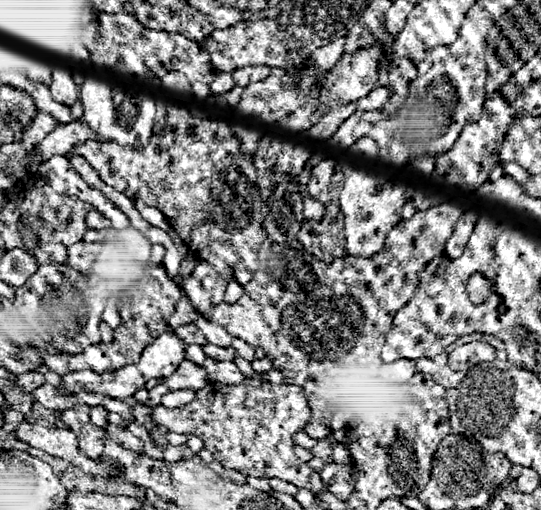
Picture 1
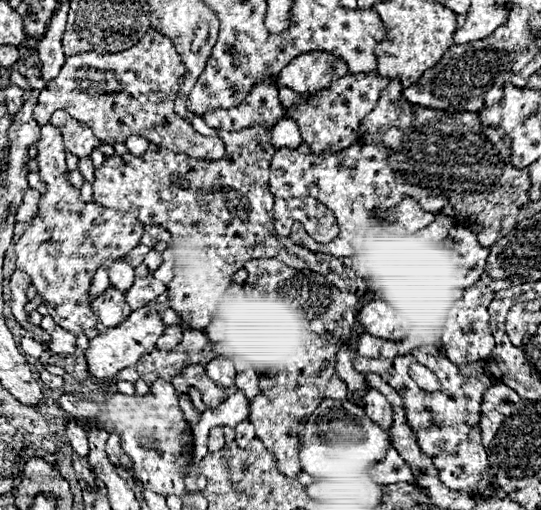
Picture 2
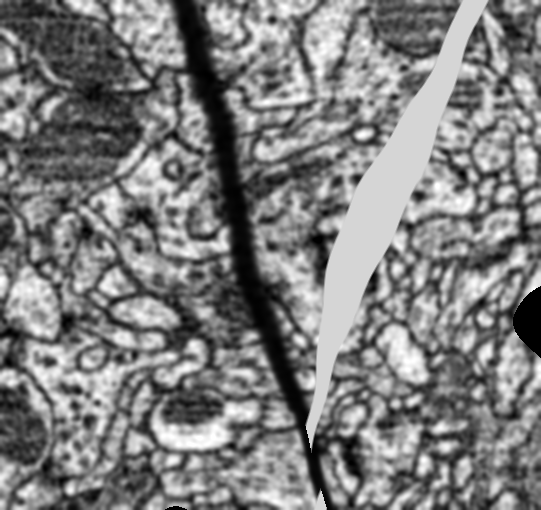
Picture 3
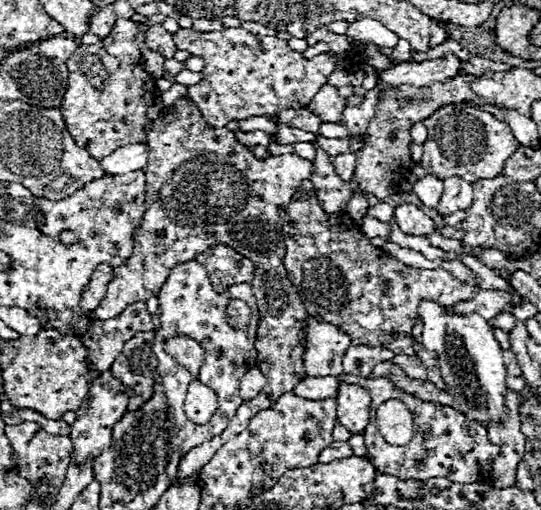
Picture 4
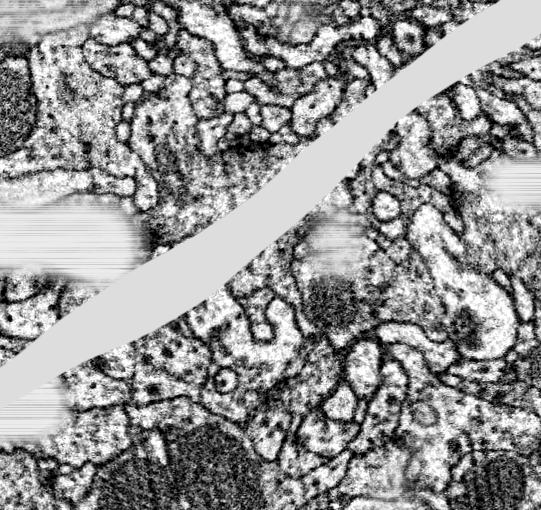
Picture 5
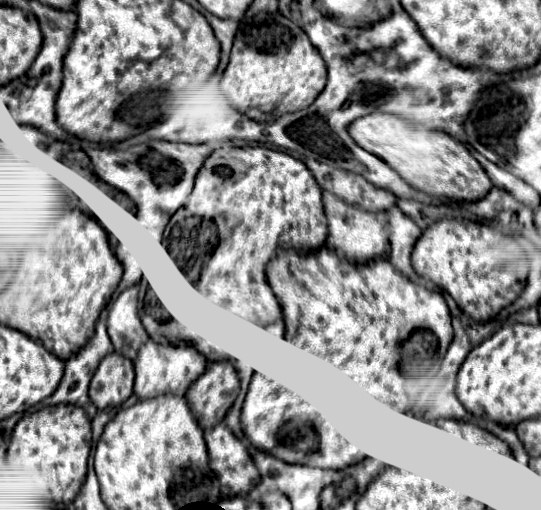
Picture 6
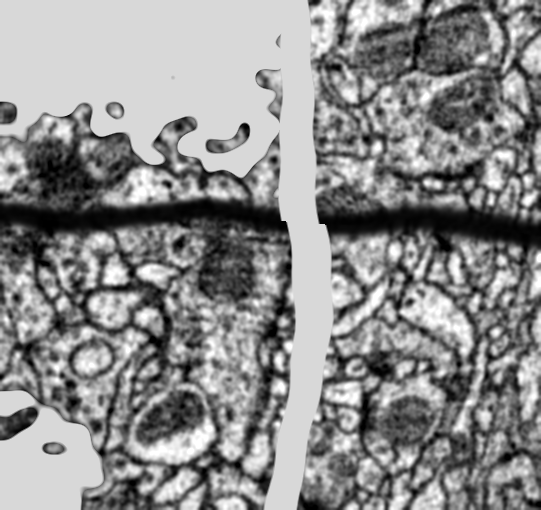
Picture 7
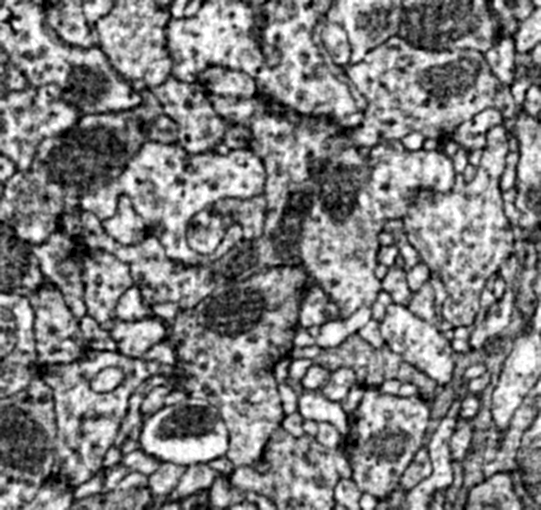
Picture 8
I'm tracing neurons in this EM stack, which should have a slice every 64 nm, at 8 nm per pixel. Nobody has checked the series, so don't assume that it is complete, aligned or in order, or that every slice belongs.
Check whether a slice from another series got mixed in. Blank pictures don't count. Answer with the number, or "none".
6

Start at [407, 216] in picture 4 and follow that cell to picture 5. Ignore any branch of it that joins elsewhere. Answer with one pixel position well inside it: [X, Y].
[385, 206]

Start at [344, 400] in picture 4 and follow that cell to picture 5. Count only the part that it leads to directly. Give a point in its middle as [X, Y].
[362, 371]

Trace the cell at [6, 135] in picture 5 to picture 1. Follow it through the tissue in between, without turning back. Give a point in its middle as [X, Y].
[461, 477]

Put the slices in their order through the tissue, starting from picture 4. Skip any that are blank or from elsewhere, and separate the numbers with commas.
4, 1, 7, 8, 2, 3, 5

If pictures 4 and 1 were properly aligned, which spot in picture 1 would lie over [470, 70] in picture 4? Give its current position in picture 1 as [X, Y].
[38, 377]

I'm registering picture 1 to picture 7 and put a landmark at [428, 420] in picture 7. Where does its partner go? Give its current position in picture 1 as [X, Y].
[57, 335]

